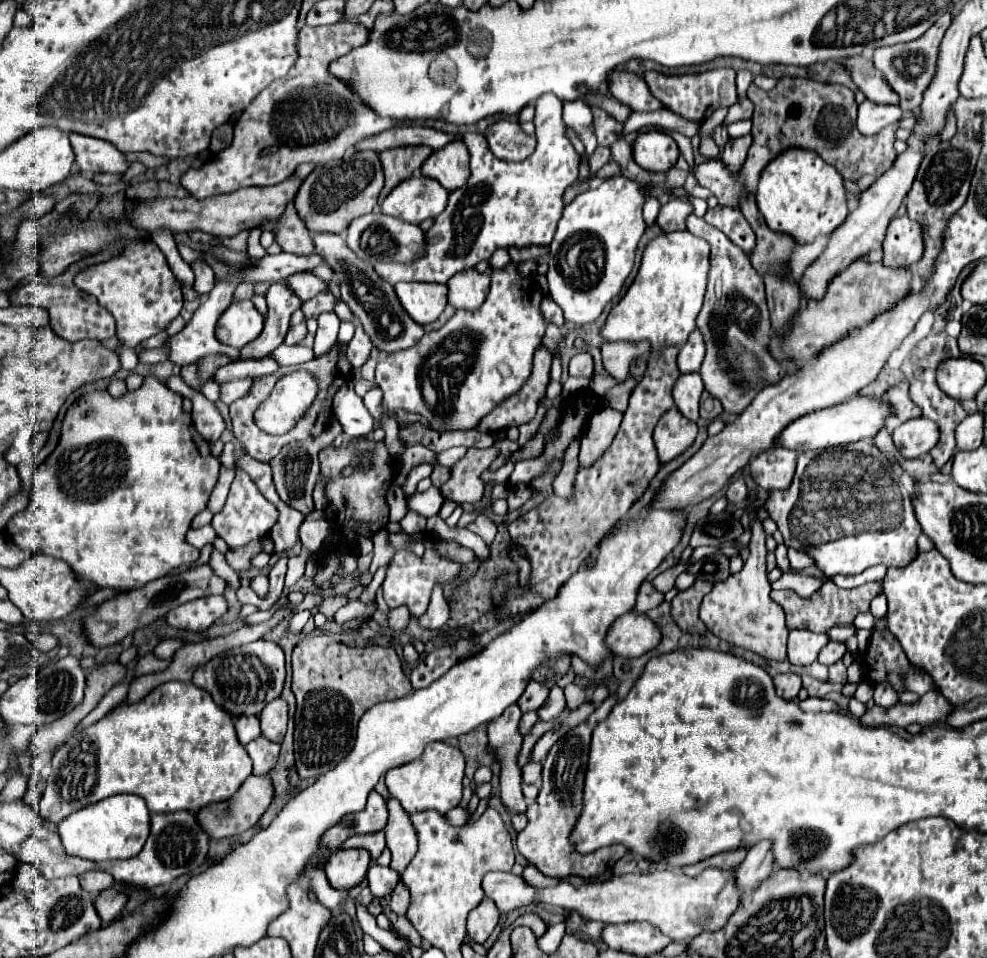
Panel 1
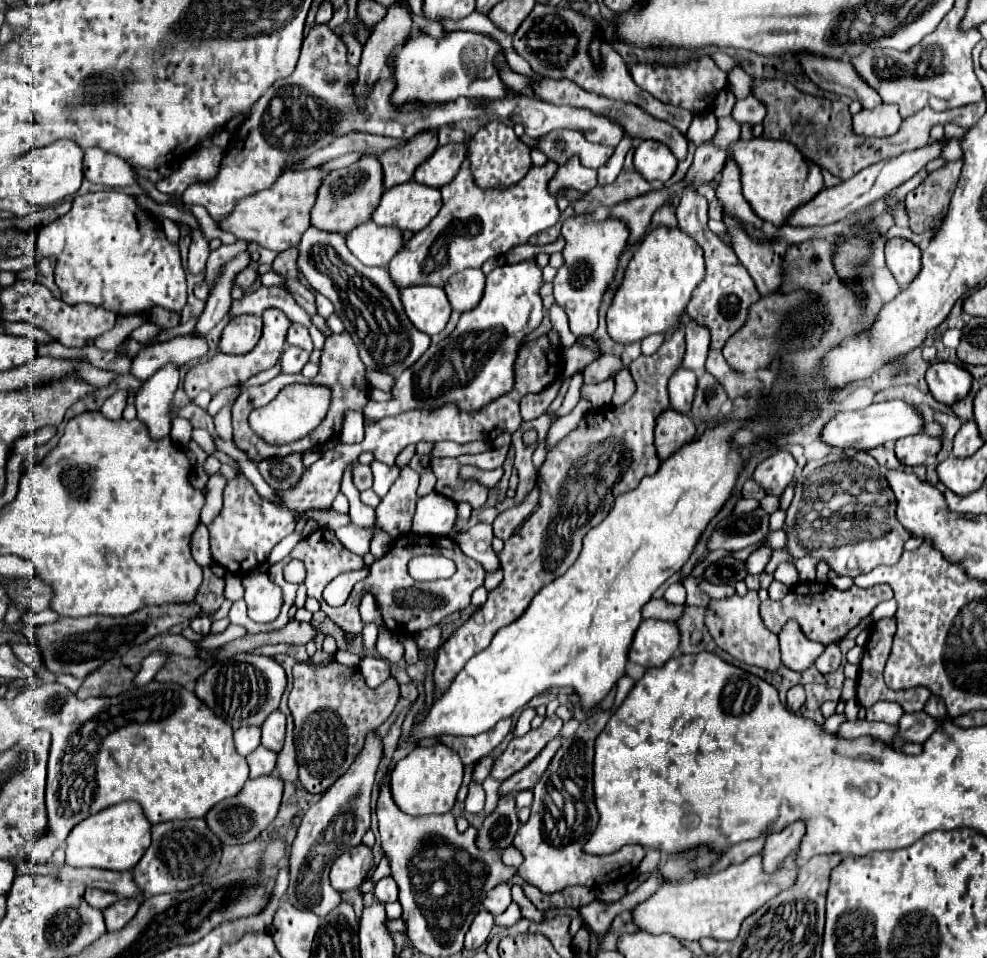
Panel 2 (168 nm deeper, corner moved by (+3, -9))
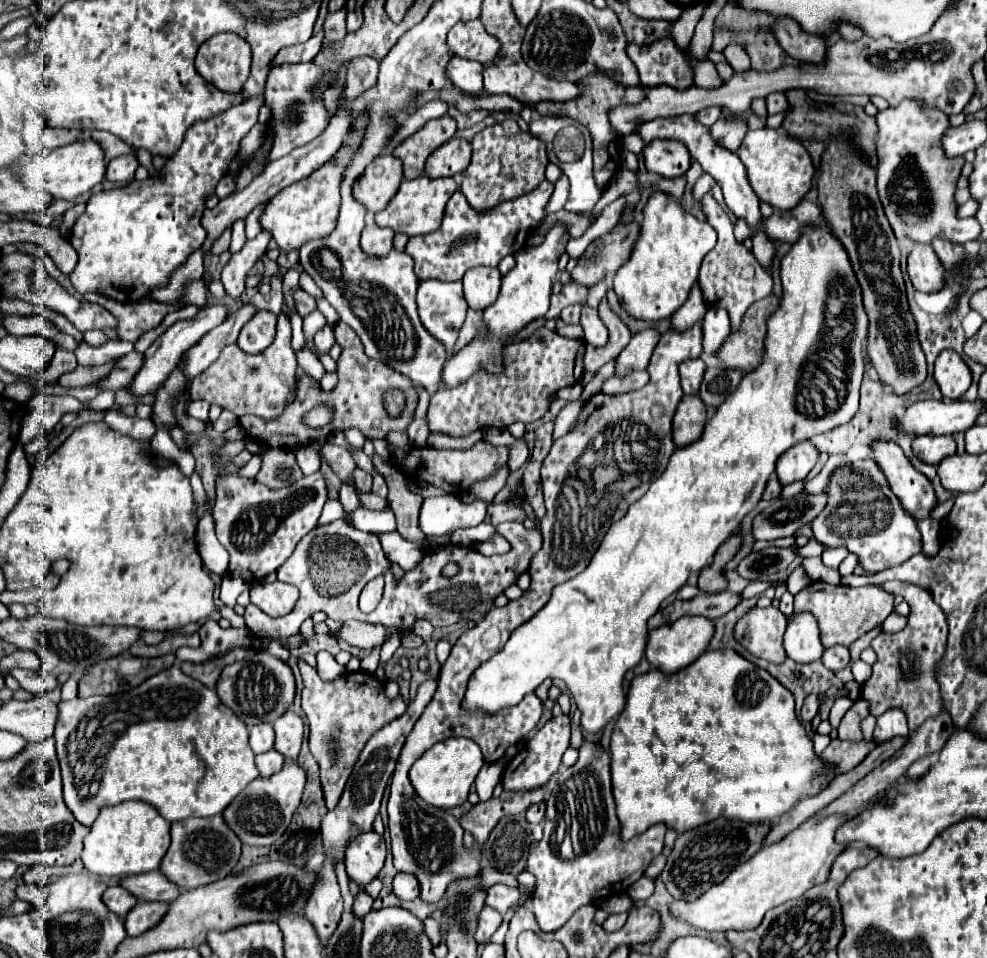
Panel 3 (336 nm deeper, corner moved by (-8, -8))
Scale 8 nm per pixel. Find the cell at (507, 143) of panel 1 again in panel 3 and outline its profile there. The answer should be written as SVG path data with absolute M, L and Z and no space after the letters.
M513 119L485 127L473 137L471 145L471 163L461 171L461 193L475 211L489 211L503 201L517 199L519 195L539 187L539 183L545 179L545 167L549 163L545 143L529 131L521 131Z

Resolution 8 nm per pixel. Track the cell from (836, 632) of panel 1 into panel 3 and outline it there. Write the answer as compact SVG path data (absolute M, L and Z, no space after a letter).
M893 611L893 613L883 621L881 631L883 631L883 633L897 633L897 631L901 631L905 625L907 625L907 617L903 617L903 615L899 615L899 613Z

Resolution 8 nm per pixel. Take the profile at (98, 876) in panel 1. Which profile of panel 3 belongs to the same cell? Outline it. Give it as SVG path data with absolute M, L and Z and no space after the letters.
M109 887L103 893L103 903L123 919L137 905L137 899L123 887Z

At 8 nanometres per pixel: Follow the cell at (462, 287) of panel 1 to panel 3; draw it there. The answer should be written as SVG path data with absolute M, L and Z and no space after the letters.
M473 267L463 277L463 291L471 309L489 307L497 299L499 287L501 273L493 267Z

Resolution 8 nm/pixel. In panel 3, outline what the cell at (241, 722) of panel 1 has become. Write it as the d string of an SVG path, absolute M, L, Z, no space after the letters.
M259 723L251 729L251 749L255 753L265 753L273 749L273 741L275 741L275 733L273 733L273 725L271 723Z

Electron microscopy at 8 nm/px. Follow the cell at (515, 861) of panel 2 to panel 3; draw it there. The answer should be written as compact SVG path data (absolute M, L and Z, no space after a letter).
M523 871L519 877L519 891L521 891L521 899L513 905L513 907L521 907L525 905L525 901L529 901L533 897L533 891L535 891L535 877L529 873L529 871Z

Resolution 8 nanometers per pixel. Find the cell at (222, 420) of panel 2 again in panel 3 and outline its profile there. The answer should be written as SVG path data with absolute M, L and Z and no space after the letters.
M288 270L284 274L282 281L283 301L287 303L287 305L291 307L291 311L295 311L295 313L297 313L297 310L295 309L293 301L293 290L299 284L299 278L300 274L297 270Z

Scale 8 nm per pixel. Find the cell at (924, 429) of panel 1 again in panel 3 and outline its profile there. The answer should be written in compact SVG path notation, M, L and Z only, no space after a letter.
M917 435L913 439L913 451L915 455L927 463L927 465L939 465L945 457L953 455L957 451L953 437L943 435L943 437L935 437L935 435Z

